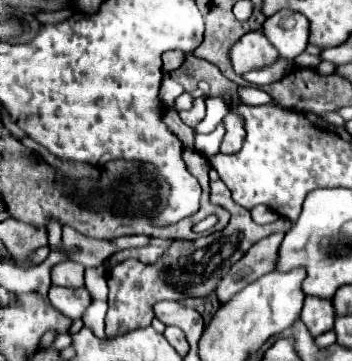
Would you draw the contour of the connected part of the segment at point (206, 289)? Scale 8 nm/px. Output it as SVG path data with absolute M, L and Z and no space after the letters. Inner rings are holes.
M212 181L210 183L210 201L216 205L222 205L230 209L230 223L220 231L212 233L206 237L200 237L196 241L174 241L164 255L152 263L144 265L136 259L126 259L118 263L110 275L108 275L108 287L110 287L110 297L108 297L108 313L106 313L106 335L124 335L124 331L148 327L152 321L152 303L164 301L164 299L180 299L184 293L176 287L186 287L186 293L192 293L192 297L204 297L216 291L220 285L222 277L230 271L230 267L246 255L246 251L258 243L260 239L272 235L272 233L286 233L292 227L290 219L280 217L274 223L268 225L258 225L252 221L250 211L244 207L236 205L230 197L228 187L222 181Z

